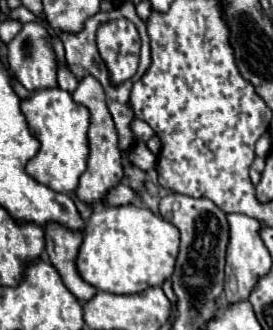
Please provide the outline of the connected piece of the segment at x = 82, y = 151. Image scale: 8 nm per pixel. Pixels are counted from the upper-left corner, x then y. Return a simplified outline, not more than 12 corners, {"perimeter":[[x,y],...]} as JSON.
{"perimeter":[[37,89],[21,111],[41,147],[25,171],[71,193],[87,163],[89,111]]}

